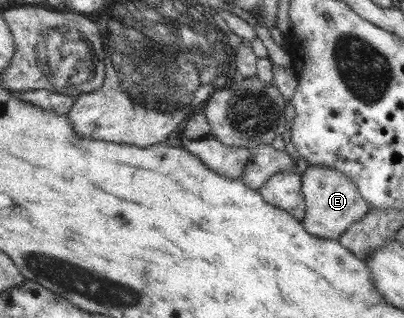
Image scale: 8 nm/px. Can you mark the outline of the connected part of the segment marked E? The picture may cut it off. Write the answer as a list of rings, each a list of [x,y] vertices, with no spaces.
[[[309,164],[300,175],[300,189],[304,199],[303,227],[310,235],[323,239],[336,239],[340,234],[359,221],[370,207],[361,198],[356,183],[349,175],[341,171],[324,166],[313,166]]]

